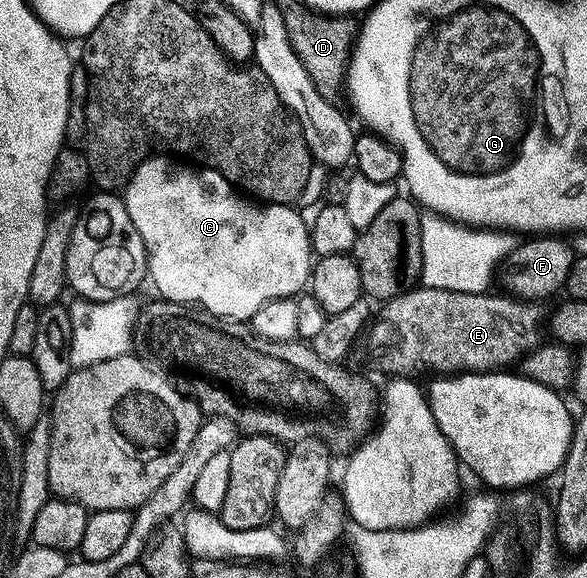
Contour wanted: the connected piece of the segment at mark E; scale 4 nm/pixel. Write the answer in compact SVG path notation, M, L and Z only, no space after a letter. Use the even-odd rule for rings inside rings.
M424 286L414 287L408 292L404 292L401 296L396 296L393 300L384 301L383 307L376 313L375 319L372 321L371 327L368 329L369 336L369 352L373 355L373 360L377 364L381 364L381 368L393 378L409 378L413 372L437 372L433 374L493 374L498 370L509 370L513 363L524 361L525 357L531 352L536 352L542 347L541 328L543 332L543 316L541 320L541 312L536 303L518 300L509 294L500 294L501 296L493 296L494 294L463 294L462 292L452 292L451 290L435 290L434 288L426 288Z

